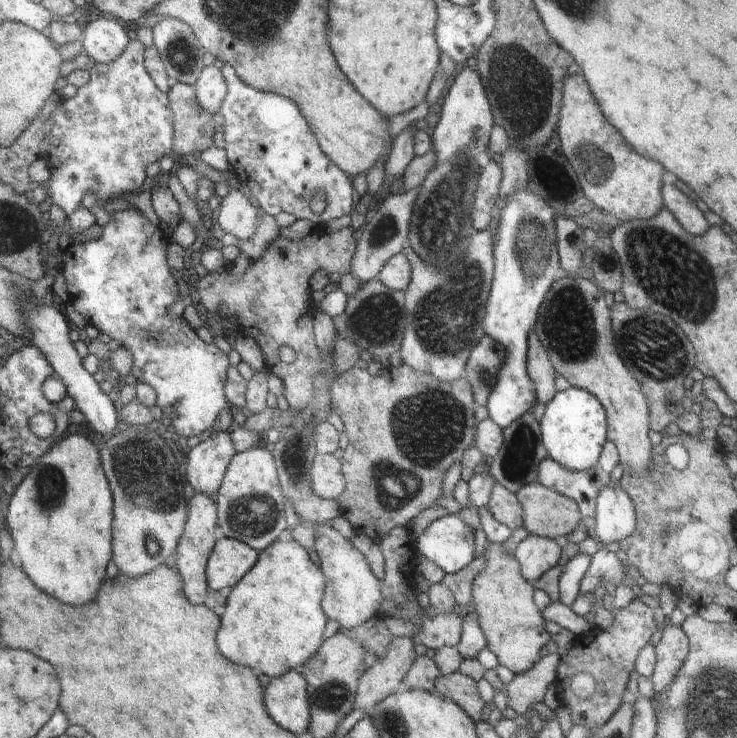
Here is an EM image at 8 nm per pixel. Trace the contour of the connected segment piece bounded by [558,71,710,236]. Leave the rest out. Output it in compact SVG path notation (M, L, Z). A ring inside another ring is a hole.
M578 71L565 78L558 134L564 156L576 170L583 193L594 207L614 215L620 222L648 220L658 214L662 208L662 197L665 197L666 208L677 217L686 232L698 236L709 230L704 213L698 209L696 202L674 184L666 184L660 192L664 168L654 160L646 160L625 137L620 136L620 132L605 119L589 81Z

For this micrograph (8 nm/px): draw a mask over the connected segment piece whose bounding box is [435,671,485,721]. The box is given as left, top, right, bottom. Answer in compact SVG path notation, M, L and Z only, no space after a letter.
M456 671L452 674L438 675L435 687L438 694L459 704L472 720L480 721L485 719L484 714L482 715L485 702L478 692L476 683L474 676Z

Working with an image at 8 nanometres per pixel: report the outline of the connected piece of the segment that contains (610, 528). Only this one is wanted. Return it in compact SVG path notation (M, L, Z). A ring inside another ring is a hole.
M611 482L597 496L596 539L601 546L621 541L637 528L635 504L620 484Z

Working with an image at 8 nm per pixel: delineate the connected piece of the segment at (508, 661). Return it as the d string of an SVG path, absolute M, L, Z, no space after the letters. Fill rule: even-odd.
M490 543L486 550L487 564L473 580L471 590L472 601L475 604L473 610L479 614L479 623L482 624L482 630L486 632L488 647L496 655L499 664L510 668L515 675L519 675L536 666L534 662L538 660L542 646L551 639L551 634L548 634L544 628L544 620L534 600L533 585L522 576L518 561L505 550L503 544Z

